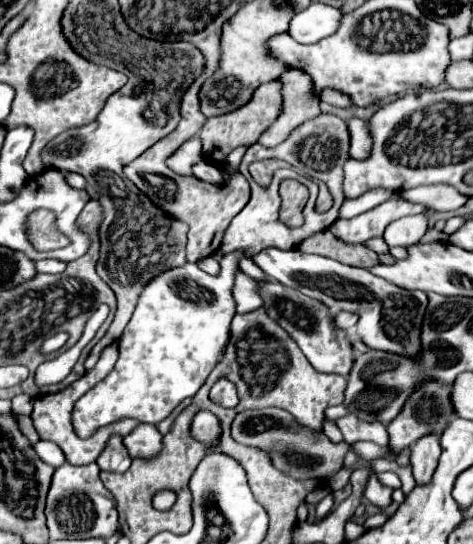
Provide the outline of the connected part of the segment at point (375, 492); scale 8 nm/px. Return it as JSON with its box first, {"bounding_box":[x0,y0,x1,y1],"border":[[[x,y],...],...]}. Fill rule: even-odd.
{"bounding_box":[364,473,392,507],"border":[[[370,473],[368,483],[366,483],[366,489],[364,489],[364,497],[370,499],[372,503],[376,503],[378,507],[386,507],[386,505],[392,503],[390,495],[392,495],[392,489],[386,487],[386,485],[382,485],[378,481],[378,475],[376,473]]]}

